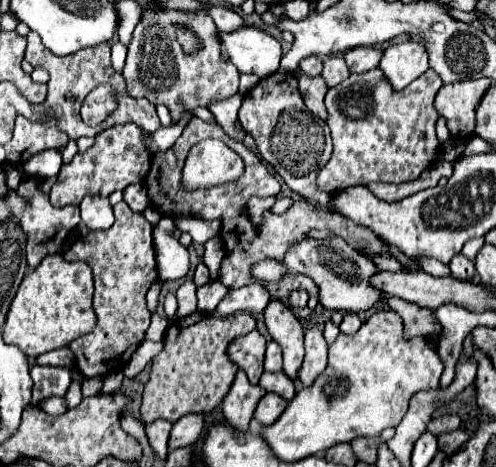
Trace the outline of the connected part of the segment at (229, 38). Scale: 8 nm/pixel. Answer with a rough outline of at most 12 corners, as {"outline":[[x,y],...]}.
{"outline":[[264,28],[216,32],[224,62],[266,78],[282,58]]}

